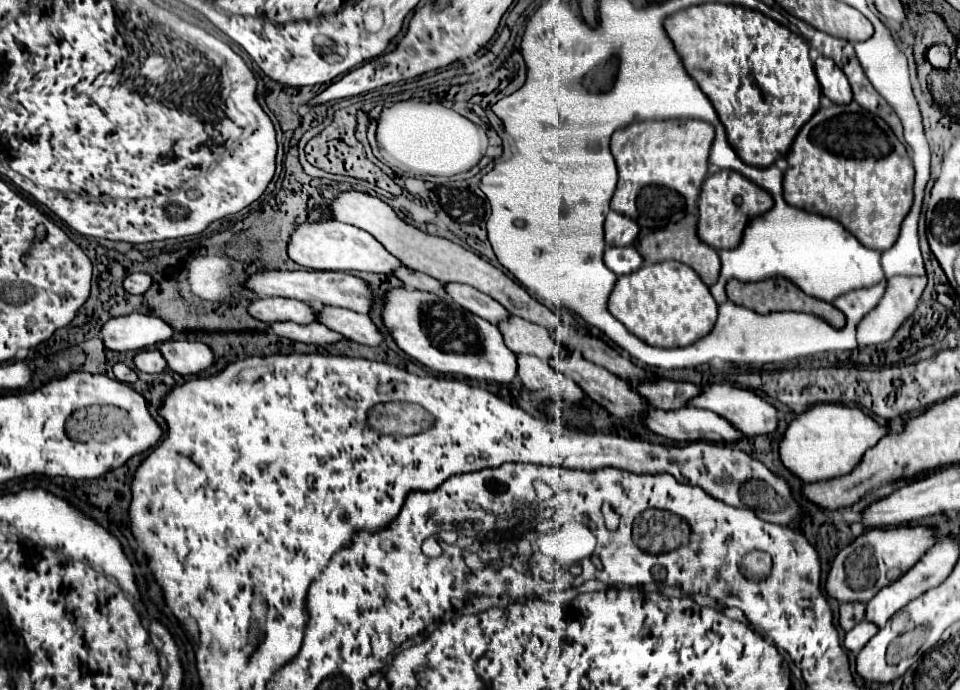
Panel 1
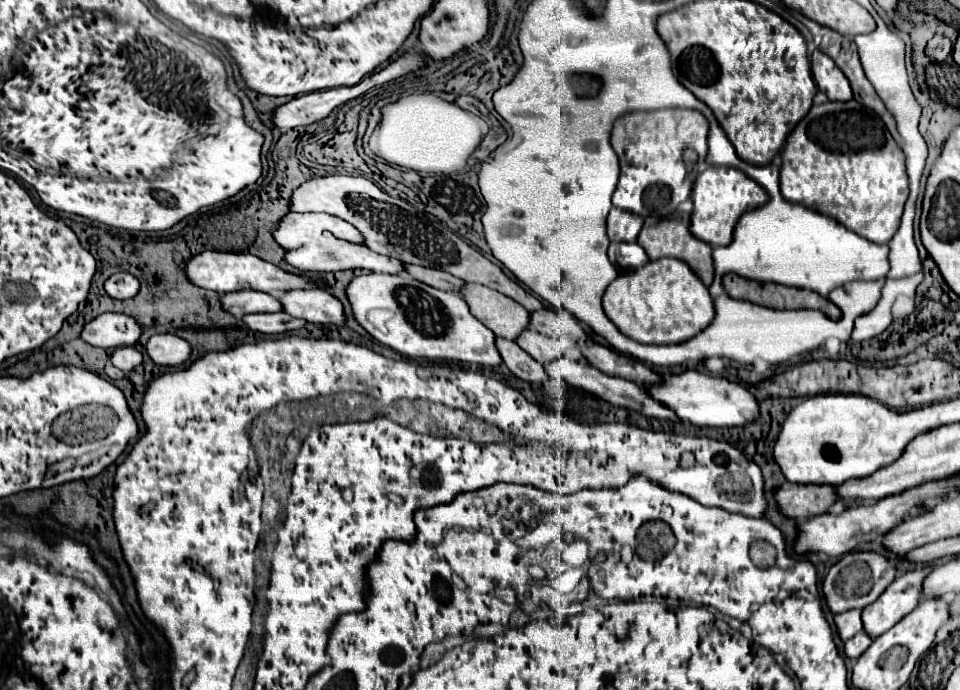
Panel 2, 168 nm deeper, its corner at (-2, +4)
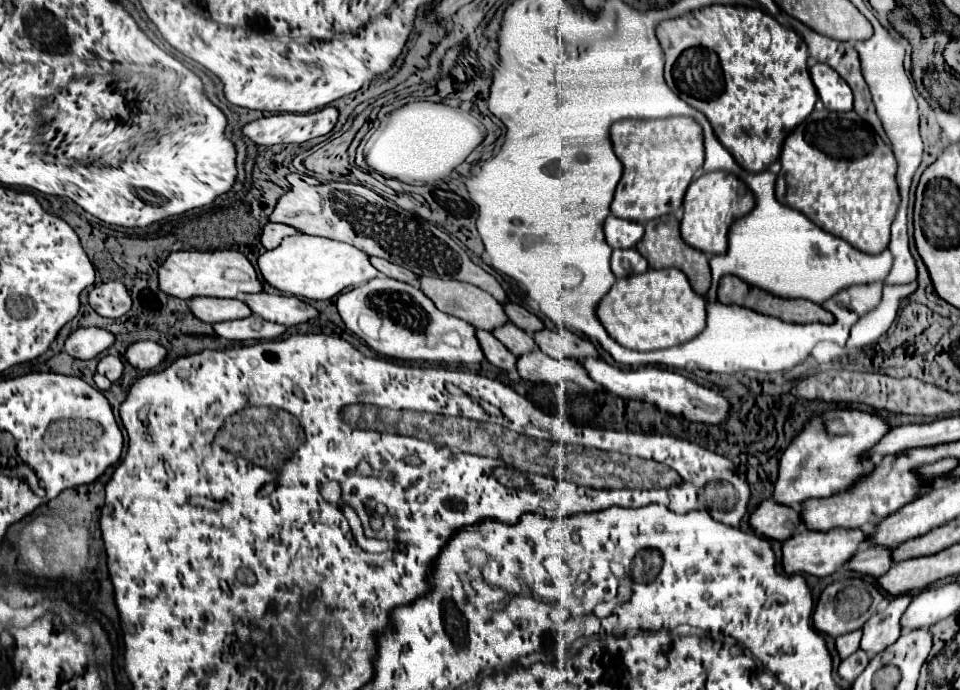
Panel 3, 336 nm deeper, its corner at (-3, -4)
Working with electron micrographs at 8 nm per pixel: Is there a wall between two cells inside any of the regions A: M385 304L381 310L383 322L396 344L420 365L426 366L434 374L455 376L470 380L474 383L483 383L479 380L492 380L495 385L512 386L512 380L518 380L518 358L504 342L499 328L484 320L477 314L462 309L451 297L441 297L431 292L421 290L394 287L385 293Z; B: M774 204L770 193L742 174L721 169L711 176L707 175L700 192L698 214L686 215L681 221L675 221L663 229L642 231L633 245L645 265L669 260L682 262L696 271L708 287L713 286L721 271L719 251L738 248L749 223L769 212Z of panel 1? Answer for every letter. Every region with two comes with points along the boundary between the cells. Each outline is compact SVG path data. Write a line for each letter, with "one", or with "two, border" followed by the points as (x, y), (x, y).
A: one
B: two, border (698, 214), (696, 223), (697, 236), (718, 251)

